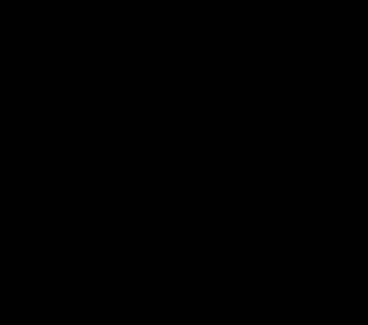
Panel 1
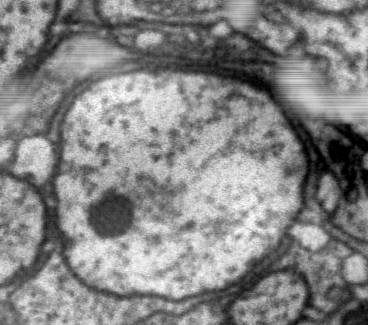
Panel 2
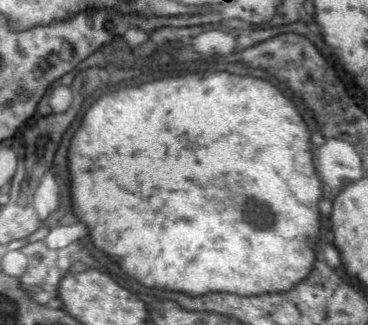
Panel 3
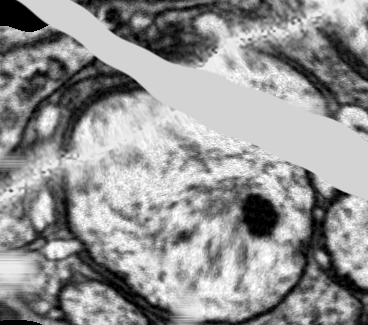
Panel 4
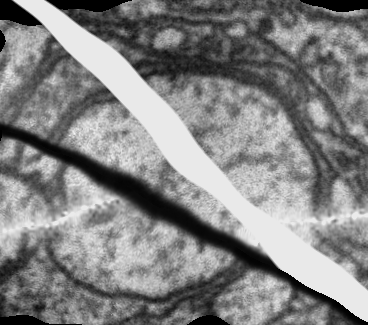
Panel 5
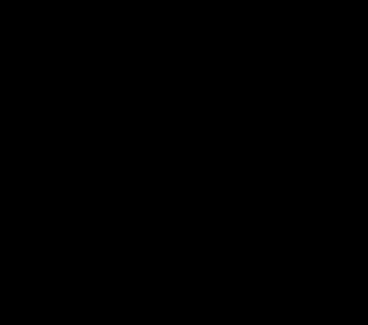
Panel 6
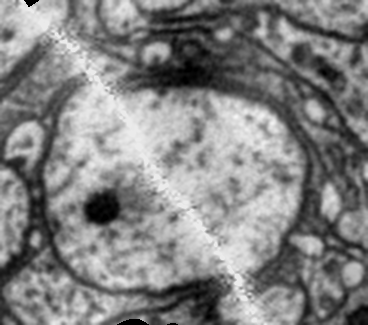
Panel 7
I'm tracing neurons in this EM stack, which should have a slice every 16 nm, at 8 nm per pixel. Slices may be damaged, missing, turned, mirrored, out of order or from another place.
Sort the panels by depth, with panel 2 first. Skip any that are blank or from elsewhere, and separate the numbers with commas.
2, 5, 4, 3, 7

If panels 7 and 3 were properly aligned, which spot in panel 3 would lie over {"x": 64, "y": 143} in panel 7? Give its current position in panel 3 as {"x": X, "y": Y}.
{"x": 297, "y": 158}

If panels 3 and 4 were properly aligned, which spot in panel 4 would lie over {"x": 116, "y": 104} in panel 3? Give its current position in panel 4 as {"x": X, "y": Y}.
{"x": 104, "y": 111}

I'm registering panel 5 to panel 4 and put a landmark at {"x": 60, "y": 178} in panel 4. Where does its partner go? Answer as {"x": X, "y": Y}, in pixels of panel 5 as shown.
{"x": 320, "y": 171}

